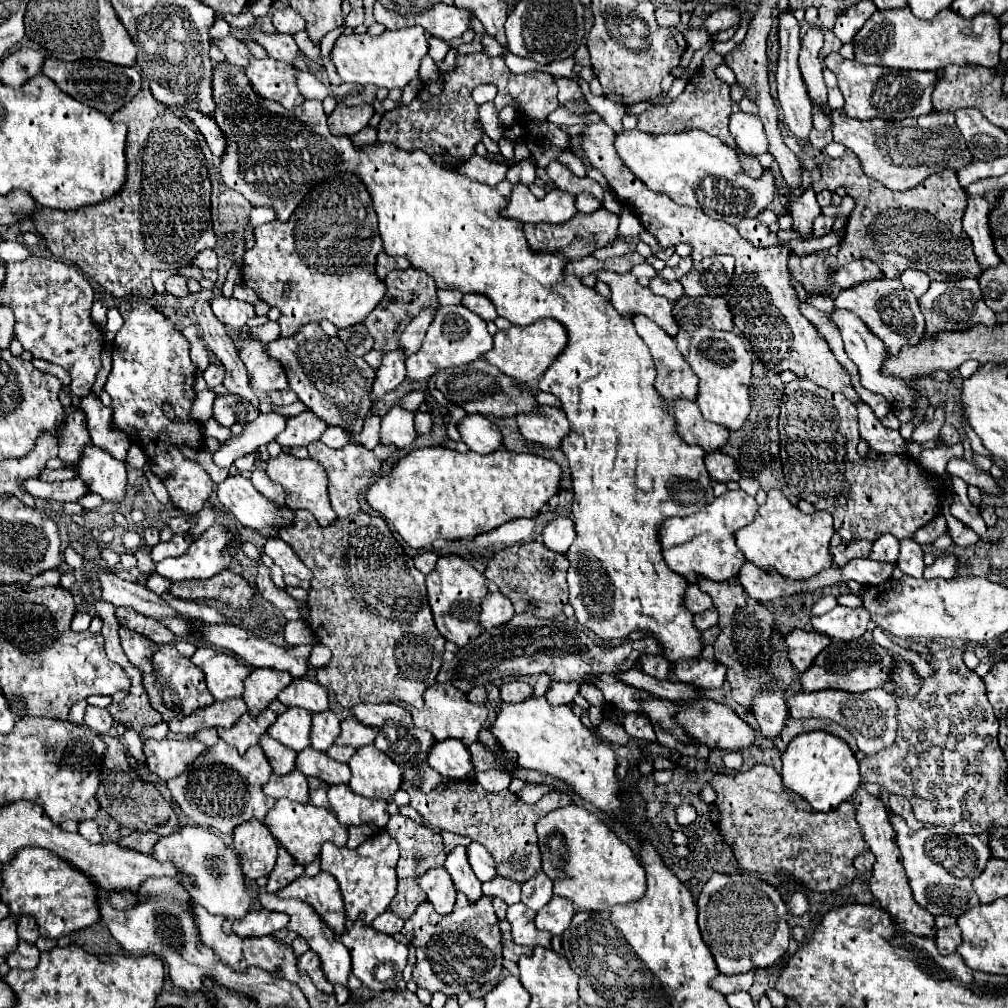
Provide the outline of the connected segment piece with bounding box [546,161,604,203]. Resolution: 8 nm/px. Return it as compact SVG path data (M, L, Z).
M552 161L552 163L546 167L546 173L548 173L548 177L552 179L552 183L554 183L558 189L562 189L562 191L566 191L566 193L570 193L570 195L590 193L590 195L594 195L600 203L604 201L604 189L602 189L600 183L596 183L596 181L592 181L592 179L580 179L580 177L576 177L566 165L562 165L562 163L558 163L558 161Z

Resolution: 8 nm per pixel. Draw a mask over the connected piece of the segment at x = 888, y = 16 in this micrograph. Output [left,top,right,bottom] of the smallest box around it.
[854,9,1002,71]

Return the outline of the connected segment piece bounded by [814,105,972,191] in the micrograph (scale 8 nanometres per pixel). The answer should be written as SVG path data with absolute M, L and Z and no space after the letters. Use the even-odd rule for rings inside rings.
M814 105L814 109L830 117L834 141L846 145L858 155L864 173L894 191L916 187L924 177L946 167L960 171L972 159L970 151L966 149L966 141L962 135L958 135L952 113L932 111L926 117L906 117L902 121L860 121L844 115L842 109L830 109L828 105Z

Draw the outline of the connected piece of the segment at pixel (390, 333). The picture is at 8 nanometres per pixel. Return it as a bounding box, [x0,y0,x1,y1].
[364,267,438,351]

